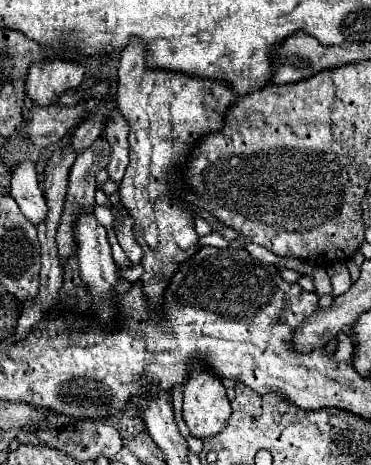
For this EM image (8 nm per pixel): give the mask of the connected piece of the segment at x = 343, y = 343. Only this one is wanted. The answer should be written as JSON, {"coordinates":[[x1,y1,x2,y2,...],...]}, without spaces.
{"coordinates":[[342,331,340,335,338,335,338,349,336,349,336,361,338,363,344,363,344,361,348,361,348,359,352,359,352,351,354,351,354,347,352,347,352,341,350,341,350,335,346,333,346,331]]}

